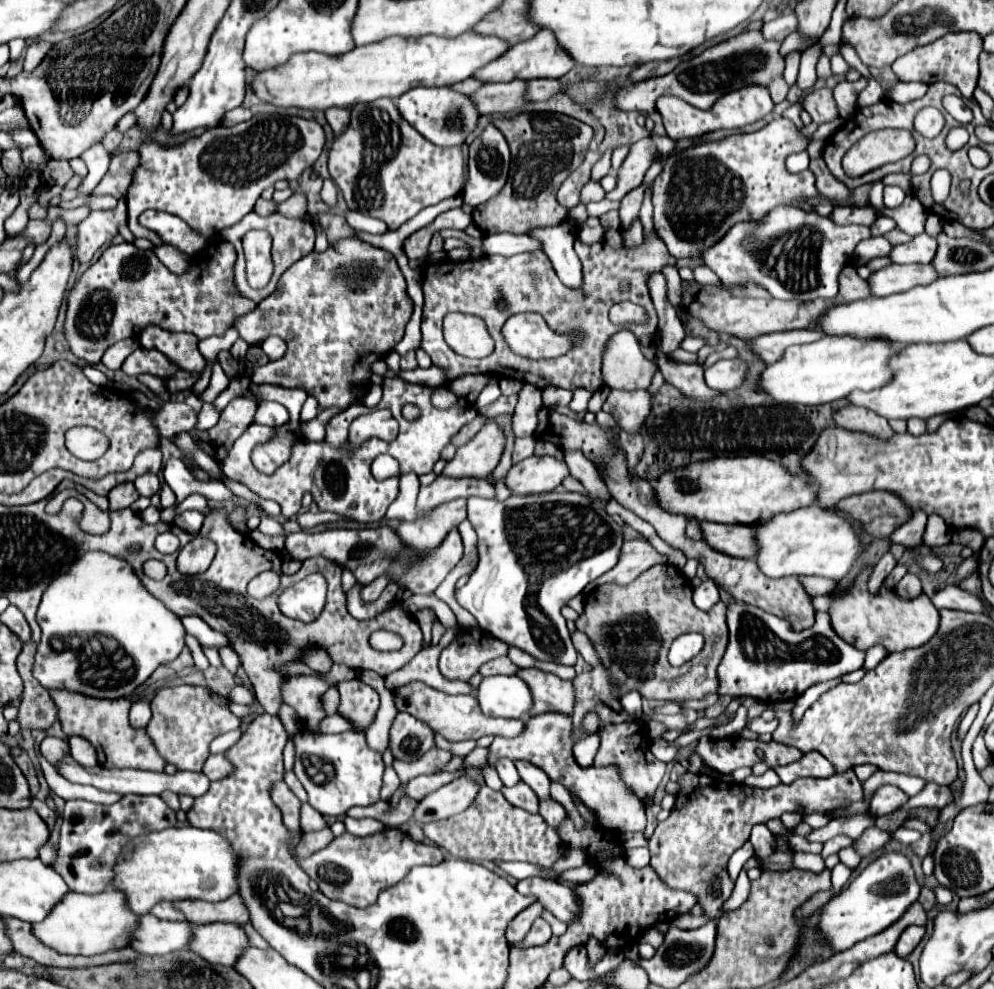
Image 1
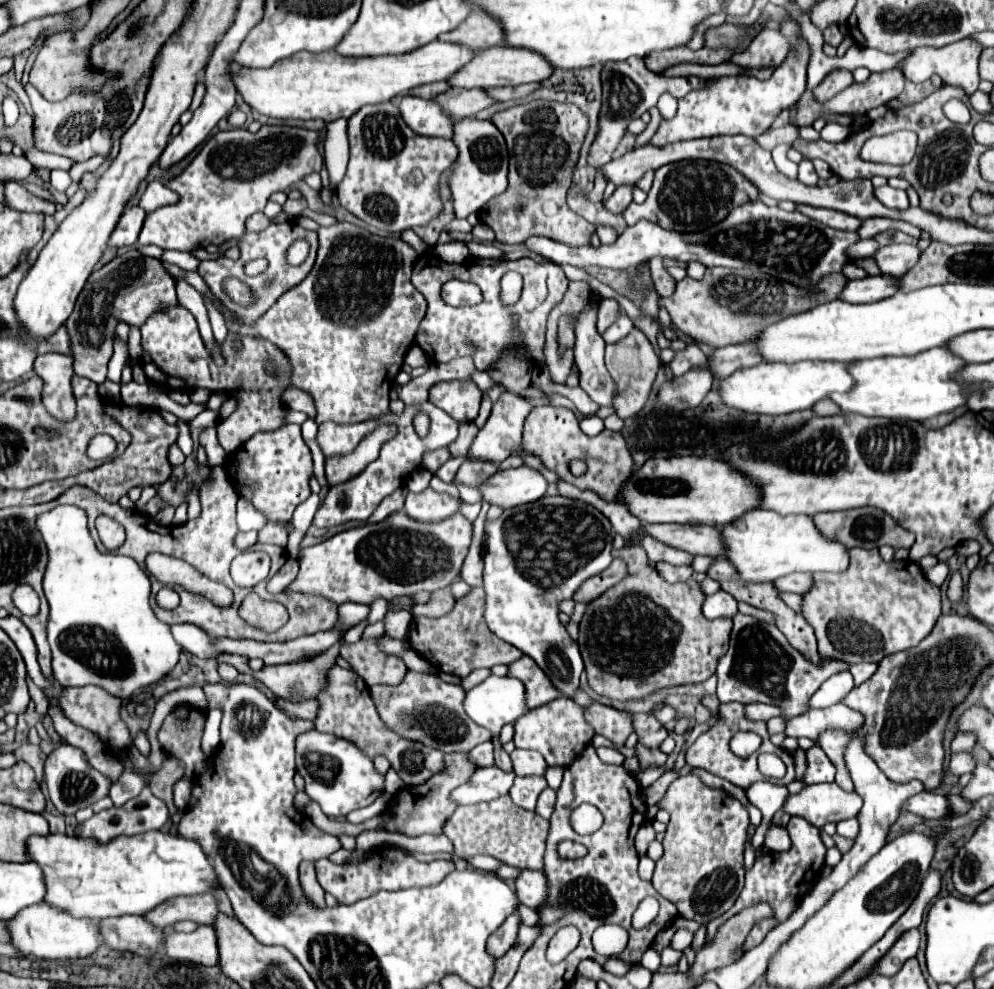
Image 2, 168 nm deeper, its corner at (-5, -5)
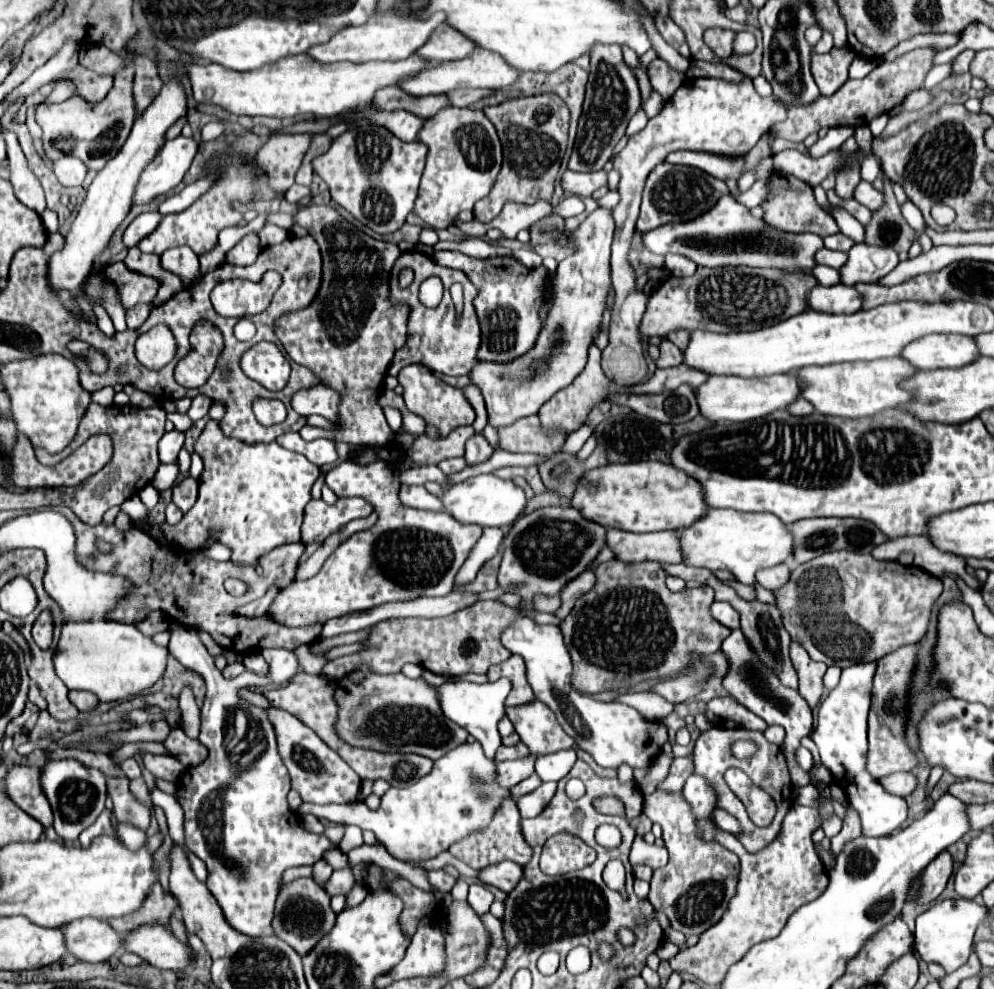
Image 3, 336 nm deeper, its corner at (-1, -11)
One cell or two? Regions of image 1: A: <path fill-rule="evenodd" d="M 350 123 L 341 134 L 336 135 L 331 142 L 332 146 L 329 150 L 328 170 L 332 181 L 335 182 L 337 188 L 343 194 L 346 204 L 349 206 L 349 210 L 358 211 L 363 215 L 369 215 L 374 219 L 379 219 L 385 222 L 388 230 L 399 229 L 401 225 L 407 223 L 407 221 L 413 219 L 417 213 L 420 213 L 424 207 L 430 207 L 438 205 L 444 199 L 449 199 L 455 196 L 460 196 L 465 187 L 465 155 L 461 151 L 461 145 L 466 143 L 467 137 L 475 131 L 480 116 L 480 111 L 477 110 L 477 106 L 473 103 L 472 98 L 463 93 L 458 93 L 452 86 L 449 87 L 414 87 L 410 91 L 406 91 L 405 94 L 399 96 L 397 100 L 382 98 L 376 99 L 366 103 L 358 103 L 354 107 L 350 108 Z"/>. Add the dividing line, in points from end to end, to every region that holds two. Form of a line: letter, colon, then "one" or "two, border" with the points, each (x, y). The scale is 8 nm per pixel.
A: two, border (395, 101), (398, 112), (435, 145), (443, 147), (459, 146)

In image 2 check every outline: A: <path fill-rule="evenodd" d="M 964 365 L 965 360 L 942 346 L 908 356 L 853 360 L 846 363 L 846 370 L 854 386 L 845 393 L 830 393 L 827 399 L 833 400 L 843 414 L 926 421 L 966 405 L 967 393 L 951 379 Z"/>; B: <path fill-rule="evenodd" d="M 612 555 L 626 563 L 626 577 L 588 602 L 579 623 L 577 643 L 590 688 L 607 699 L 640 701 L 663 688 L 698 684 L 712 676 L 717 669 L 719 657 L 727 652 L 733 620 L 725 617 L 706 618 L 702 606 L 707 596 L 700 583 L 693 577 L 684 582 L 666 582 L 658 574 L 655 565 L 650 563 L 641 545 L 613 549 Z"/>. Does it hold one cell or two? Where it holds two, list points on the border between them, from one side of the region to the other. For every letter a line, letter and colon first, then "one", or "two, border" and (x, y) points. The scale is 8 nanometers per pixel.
A: one
B: one

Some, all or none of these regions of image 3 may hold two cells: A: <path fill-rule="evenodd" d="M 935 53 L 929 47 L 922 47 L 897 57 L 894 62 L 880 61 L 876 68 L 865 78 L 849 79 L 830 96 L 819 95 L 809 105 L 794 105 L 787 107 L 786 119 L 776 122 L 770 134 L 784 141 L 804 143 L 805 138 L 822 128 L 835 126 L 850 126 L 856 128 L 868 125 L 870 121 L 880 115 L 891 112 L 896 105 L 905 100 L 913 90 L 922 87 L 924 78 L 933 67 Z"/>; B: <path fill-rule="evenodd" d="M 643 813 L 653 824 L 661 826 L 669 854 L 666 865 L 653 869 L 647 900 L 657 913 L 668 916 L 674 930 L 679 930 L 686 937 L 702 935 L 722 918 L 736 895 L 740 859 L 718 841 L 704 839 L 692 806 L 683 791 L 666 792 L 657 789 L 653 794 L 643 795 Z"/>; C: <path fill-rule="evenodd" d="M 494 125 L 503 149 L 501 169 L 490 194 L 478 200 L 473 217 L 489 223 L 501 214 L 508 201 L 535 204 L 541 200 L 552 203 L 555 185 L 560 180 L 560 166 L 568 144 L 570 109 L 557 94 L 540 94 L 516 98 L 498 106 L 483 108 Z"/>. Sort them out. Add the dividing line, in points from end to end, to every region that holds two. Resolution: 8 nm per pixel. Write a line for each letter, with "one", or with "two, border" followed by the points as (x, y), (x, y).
A: one
B: one
C: one

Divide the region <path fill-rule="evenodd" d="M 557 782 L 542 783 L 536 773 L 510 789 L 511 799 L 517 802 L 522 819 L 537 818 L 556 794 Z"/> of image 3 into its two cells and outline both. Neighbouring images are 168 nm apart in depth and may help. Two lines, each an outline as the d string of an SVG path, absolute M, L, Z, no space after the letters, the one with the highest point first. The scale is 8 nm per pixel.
M536 773L531 774L529 778L522 780L517 786L513 786L513 788L510 789L511 799L517 802L519 798L526 796L526 794L530 794L530 792L534 792L541 784L543 783L540 777L538 777Z
M546 782L517 801L522 819L537 818L556 794L557 782Z

